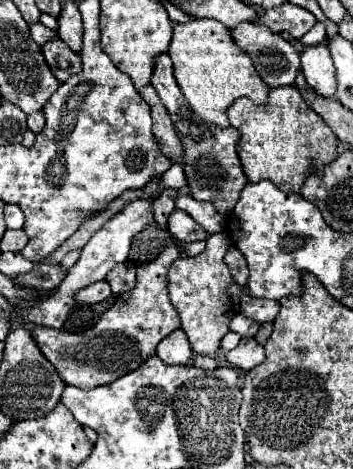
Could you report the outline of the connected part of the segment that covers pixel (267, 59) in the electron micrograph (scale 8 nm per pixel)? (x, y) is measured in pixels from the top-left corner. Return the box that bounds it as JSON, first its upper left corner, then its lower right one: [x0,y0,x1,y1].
[231,23,299,87]

